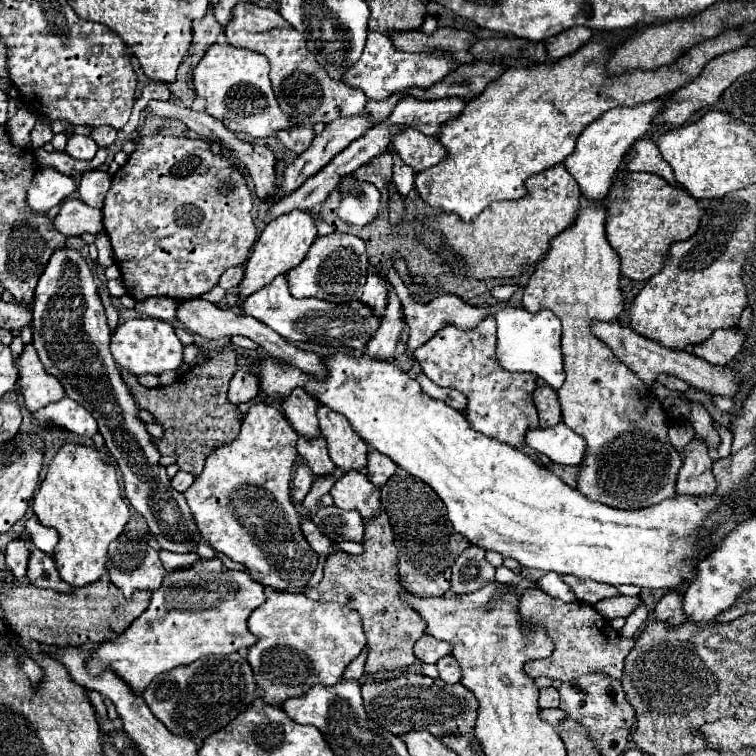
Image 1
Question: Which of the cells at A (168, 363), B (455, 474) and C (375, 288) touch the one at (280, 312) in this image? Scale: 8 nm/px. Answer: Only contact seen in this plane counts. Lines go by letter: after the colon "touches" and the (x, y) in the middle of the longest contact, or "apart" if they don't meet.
A: apart
B: touches (345, 350)
C: touches (370, 307)

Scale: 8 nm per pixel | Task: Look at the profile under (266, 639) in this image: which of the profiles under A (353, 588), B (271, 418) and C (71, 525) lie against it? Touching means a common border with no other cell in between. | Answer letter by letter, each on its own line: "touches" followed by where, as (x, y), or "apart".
A: touches (340, 605)
B: touches (275, 588)
C: apart

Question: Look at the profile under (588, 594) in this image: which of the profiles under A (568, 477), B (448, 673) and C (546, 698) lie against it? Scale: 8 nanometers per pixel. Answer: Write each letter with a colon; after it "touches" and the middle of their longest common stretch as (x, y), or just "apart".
A: apart
B: apart
C: apart

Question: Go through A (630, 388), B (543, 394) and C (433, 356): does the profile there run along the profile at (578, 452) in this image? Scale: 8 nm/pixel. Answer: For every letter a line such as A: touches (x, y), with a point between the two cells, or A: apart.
A: touches (581, 436)
B: touches (549, 427)
C: touches (526, 434)

